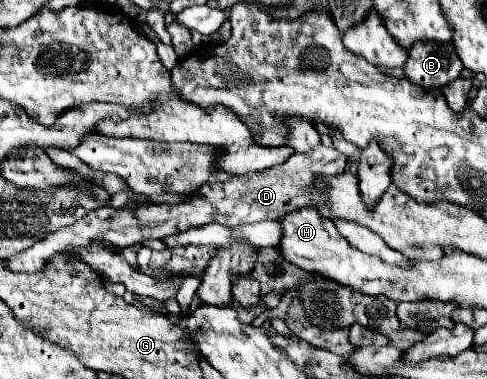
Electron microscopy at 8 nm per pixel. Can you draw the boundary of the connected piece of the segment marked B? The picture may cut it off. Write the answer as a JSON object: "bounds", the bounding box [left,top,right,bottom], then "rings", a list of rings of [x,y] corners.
{"bounds":[403,41,463,91],"rings":[[[431,41],[413,45],[403,67],[405,77],[425,91],[443,89],[447,83],[459,77],[461,69],[463,65],[459,57],[455,57],[455,49],[451,49],[451,43],[431,45]]]}

